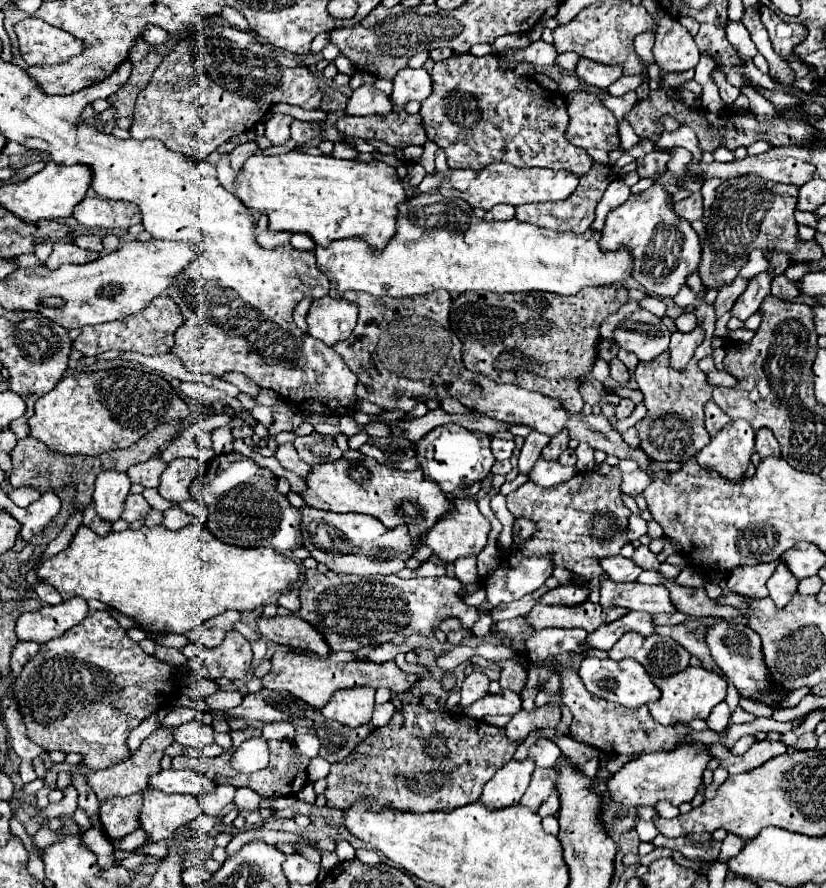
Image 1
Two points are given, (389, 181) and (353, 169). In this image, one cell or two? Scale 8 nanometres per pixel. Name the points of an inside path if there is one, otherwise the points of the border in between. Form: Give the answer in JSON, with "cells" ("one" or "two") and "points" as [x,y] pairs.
{"cells":"one","points":[[371,173]]}

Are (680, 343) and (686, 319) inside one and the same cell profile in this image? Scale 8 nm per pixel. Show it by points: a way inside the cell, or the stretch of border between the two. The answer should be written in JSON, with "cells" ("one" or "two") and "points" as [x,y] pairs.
{"cells":"two","points":[[678,333],[693,332],[695,328],[701,326]]}

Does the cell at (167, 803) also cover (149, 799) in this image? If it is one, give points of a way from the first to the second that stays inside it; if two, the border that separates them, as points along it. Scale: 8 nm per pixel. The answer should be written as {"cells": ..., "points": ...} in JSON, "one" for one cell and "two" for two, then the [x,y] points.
{"cells":"one","points":[[158,801]]}

